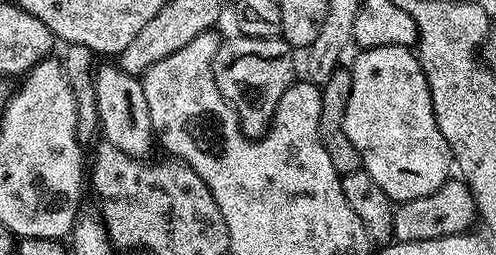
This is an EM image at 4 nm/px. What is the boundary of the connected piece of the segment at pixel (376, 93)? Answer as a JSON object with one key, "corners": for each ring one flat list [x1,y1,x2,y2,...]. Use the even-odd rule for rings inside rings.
{"corners":[[370,47,361,50,359,54,350,63,352,84,350,101,346,101,344,132,346,137,350,137,350,145,358,149,363,170,368,171,370,177,382,185,388,198,396,203,405,203,434,193,443,183,448,182,454,164,446,137,442,137,436,124,430,89,419,58,406,47]]}

